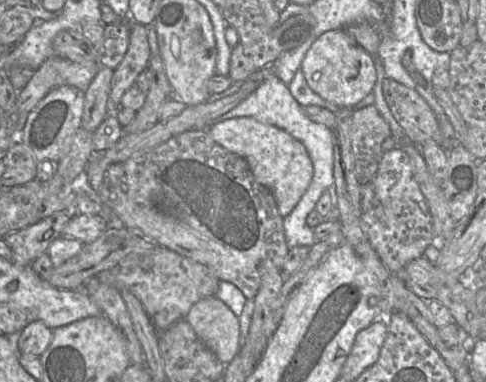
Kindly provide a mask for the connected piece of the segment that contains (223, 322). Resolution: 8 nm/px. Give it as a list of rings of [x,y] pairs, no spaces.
[[[215,296],[199,300],[185,319],[223,364],[229,364],[239,353],[239,319],[222,300]]]

